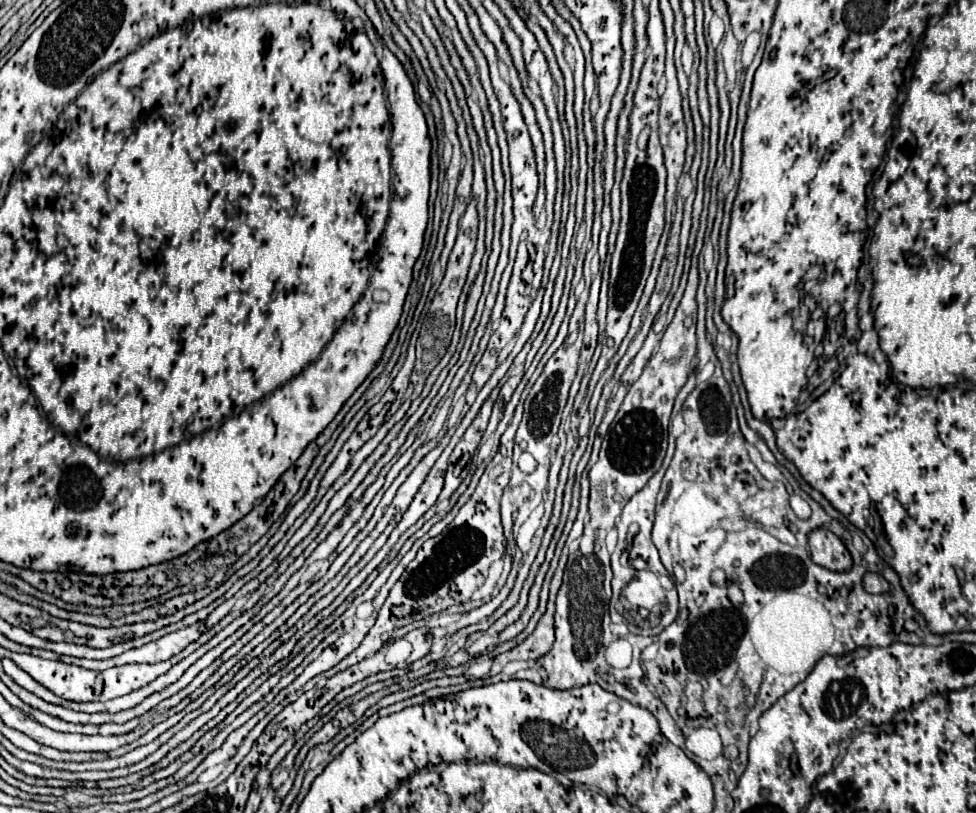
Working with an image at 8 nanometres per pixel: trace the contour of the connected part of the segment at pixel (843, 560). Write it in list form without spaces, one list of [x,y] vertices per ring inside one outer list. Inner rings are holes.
[[[820,527],[816,531],[810,531],[808,545],[812,553],[812,561],[816,565],[822,565],[830,571],[846,571],[852,565],[852,557],[844,543],[828,529]]]

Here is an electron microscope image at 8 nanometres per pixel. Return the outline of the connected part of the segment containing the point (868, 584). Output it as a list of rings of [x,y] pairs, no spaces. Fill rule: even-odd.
[[[866,573],[864,575],[864,589],[868,593],[884,593],[884,591],[890,591],[890,585],[880,573]]]

